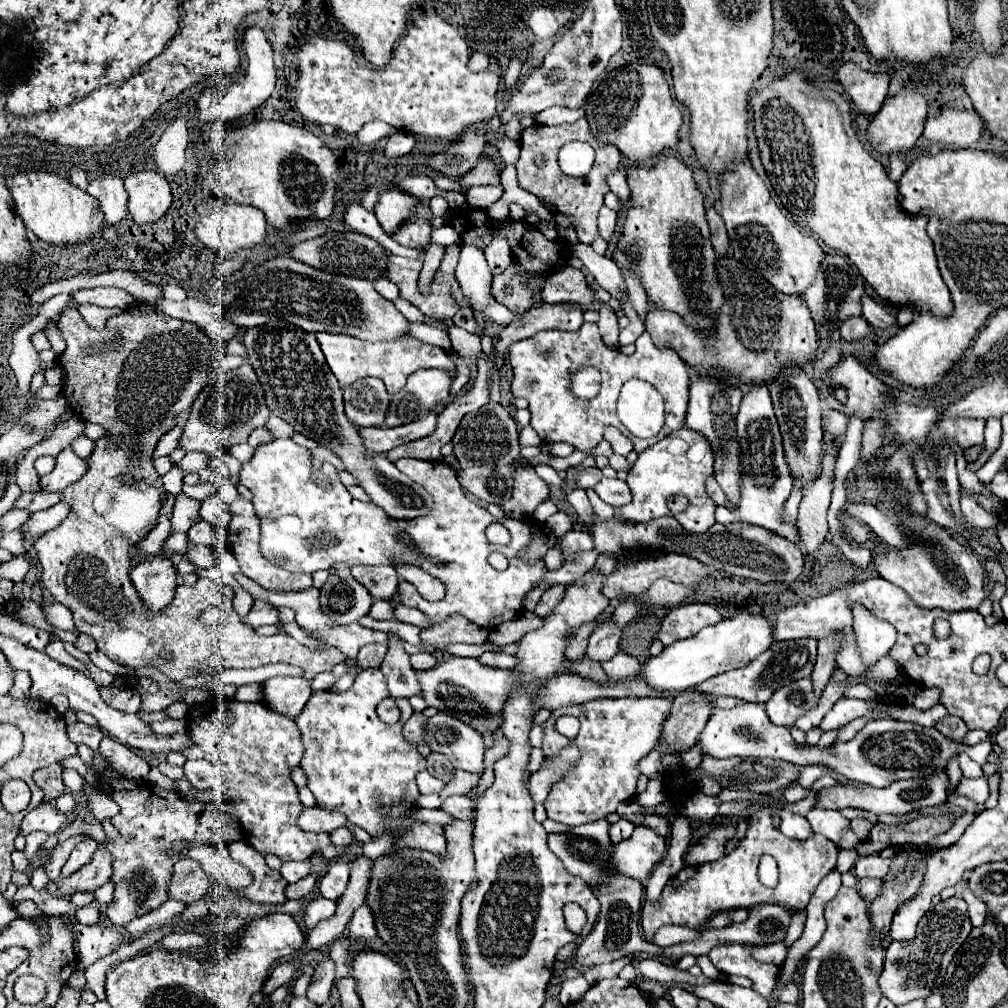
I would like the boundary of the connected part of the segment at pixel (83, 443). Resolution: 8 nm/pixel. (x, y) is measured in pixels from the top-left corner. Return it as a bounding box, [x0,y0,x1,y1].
[72,436,94,458]

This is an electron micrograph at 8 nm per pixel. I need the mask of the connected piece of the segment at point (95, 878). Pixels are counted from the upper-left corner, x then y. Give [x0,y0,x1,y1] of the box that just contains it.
[58,848,112,900]

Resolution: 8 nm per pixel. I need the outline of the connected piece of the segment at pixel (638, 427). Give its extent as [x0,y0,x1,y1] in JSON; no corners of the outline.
[618,380,664,438]

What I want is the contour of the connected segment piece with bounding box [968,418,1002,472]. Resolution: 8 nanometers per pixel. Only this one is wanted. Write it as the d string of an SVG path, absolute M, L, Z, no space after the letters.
M995 418L988 419L984 430L985 450L976 462L968 464L968 470L970 470L970 472L978 472L990 459L1000 445L1001 435L1002 426L1000 420Z

